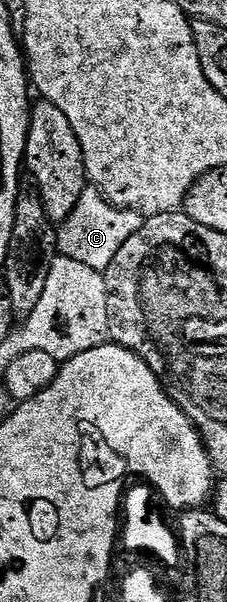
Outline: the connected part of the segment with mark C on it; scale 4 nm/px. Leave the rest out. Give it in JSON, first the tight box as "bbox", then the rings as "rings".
{"bbox":[57,186,144,272],"rings":[[[87,186],[86,191],[80,197],[80,201],[76,201],[76,209],[72,209],[72,213],[57,228],[58,245],[57,254],[64,257],[72,257],[72,261],[80,261],[80,265],[88,265],[88,269],[96,269],[105,272],[108,265],[112,265],[112,257],[116,257],[116,253],[120,253],[120,245],[124,245],[124,241],[128,241],[128,237],[132,237],[132,233],[136,233],[142,228],[144,217],[139,211],[129,211],[123,207],[113,207],[97,187]]]}

